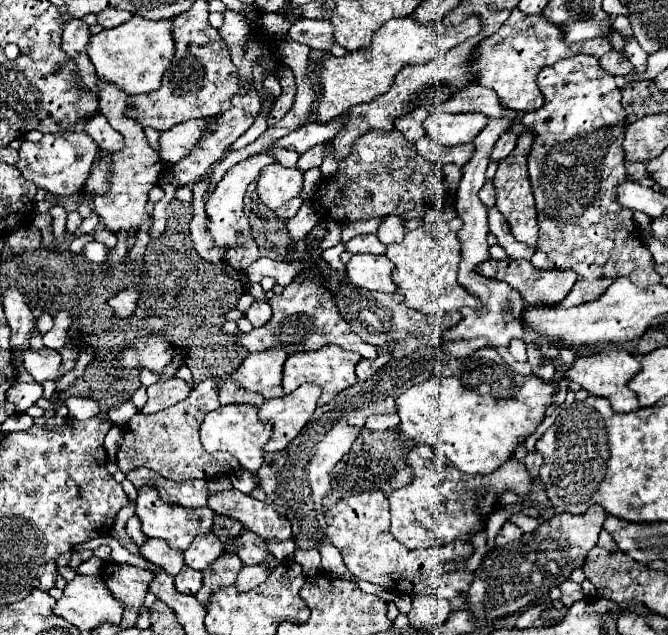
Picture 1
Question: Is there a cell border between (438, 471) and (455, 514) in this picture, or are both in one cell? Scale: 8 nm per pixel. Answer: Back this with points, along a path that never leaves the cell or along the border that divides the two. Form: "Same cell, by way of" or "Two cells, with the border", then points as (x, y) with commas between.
Same cell, by way of (427, 488), (438, 518)

